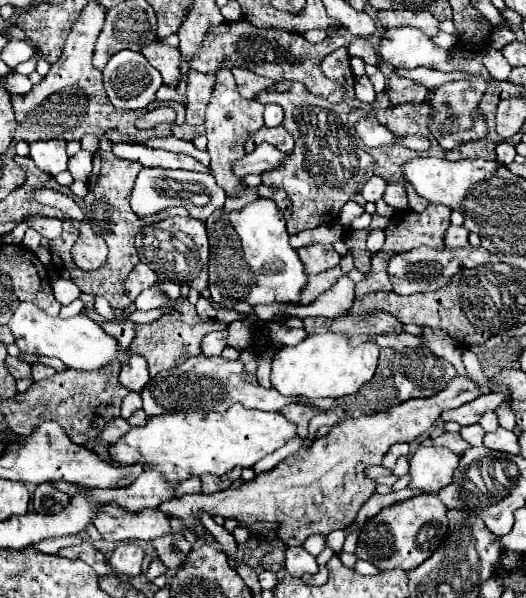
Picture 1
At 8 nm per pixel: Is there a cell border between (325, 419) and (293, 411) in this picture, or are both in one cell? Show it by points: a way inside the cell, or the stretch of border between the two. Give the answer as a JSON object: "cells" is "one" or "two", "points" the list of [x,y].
{"cells":"two","points":[[303,439],[308,435],[308,426],[311,419],[317,416],[320,411]]}

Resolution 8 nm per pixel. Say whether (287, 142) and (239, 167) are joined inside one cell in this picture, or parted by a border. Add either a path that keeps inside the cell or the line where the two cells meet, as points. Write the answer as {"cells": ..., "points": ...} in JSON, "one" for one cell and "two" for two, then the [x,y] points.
{"cells":"two","points":[[246,152],[253,152],[261,143],[267,142],[271,145],[275,145],[275,147],[278,147],[283,153],[288,154]]}

